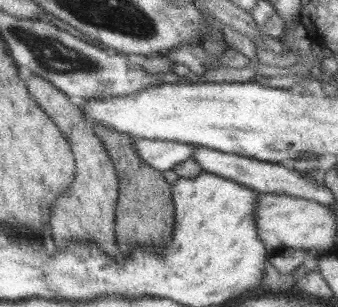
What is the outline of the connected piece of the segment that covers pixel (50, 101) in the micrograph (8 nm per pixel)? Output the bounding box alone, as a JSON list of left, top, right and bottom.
[26,74,120,260]

